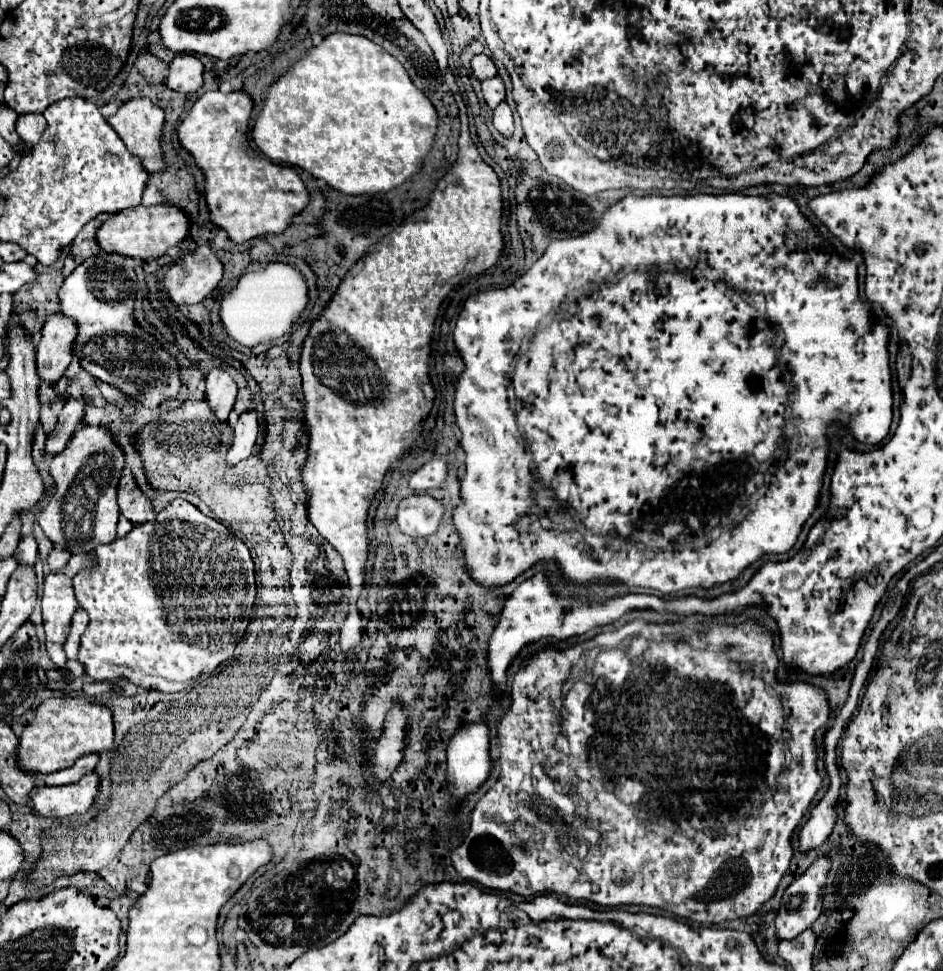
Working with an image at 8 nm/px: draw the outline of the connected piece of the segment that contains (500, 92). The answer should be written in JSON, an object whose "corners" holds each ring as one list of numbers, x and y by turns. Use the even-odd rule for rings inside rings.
{"corners":[[499,76,485,80,481,84,481,90,483,90,483,98,491,110,495,110,495,106,505,100,505,84]]}

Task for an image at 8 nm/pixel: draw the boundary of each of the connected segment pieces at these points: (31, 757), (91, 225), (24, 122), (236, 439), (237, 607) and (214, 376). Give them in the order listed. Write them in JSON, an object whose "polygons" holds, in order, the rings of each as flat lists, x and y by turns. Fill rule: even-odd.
{"polygons":[[[49,698,37,710,33,722,29,722,19,738,15,750,17,766,27,774,51,774,63,770,75,762,75,758,93,752,105,752,113,748,113,716,105,706,91,702,89,698]],[[93,220,93,222,87,222,83,226,83,230,77,234,77,238,73,240,71,244,71,252,65,260,65,266,63,266,63,276,69,276,81,262,85,262,87,258,95,256,101,252,101,248,97,246,97,240,95,240,95,228,101,224,101,220]],[[27,114,27,116,19,116,19,120,17,120,17,132,29,148,39,142,45,126,47,126,47,122,45,122,43,114]],[[255,412,241,414,235,428,233,428,233,444,231,444,227,458,225,458,225,464,229,468,253,454,253,448,257,442,257,432,259,432,257,414]],[[175,498,173,502,169,502,167,508,163,508,157,514,153,522,135,526,127,536,117,538,109,546,97,546,93,552,97,556,95,566,79,570,73,578,73,590,79,608,83,608,89,614,89,626,81,636,81,648,77,656,77,662,85,666,87,676,91,676,97,682,115,682,117,678,125,678,131,684,143,688,176,693,192,689,195,680,199,680,205,674,211,674,221,662,233,656,233,646,237,646,237,638,241,638,241,634,245,634,245,626,249,626,249,620,245,618,249,618,249,612,253,610,257,586,255,580,217,580,255,578,247,546,237,536,233,536,221,522,205,516,187,500],[151,578,163,578,167,584,175,582,175,586,153,586],[157,588,161,590,161,596,157,594],[161,602,165,602,165,610,171,612,171,620,199,622,167,622],[185,636,195,636,195,642,189,642]],[[213,368,207,376,207,394,205,400,209,402,211,412,219,422,227,422,229,412,233,410,237,396,237,384,223,368]]]}

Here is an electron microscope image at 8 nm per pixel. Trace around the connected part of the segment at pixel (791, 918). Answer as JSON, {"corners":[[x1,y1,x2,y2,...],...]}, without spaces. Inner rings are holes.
{"corners":[[827,856,817,858,815,864,783,892,781,908,777,910,775,918,777,940,797,938,819,918,827,872,829,872]]}

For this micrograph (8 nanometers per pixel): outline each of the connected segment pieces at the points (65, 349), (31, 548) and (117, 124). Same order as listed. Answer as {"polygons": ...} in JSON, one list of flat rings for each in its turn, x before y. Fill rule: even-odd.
{"polygons":[[[63,314,49,316,49,322,45,322,41,338,35,348,37,372,45,384,55,386,65,374,73,358,71,354,73,338,75,338,75,324,71,318,65,318]],[[33,534,21,536,19,546,15,550,15,560,19,566,35,566,37,564,37,542]],[[131,98,127,100,119,110,117,114,109,116,107,122,115,128,115,132,119,134,119,138,125,142,125,146,129,148,131,154,139,156,141,160,141,166,147,170,147,172,157,172,163,168,163,152,161,152,161,128,163,128,163,120,165,120,165,114,159,106,155,106,149,98]]]}

